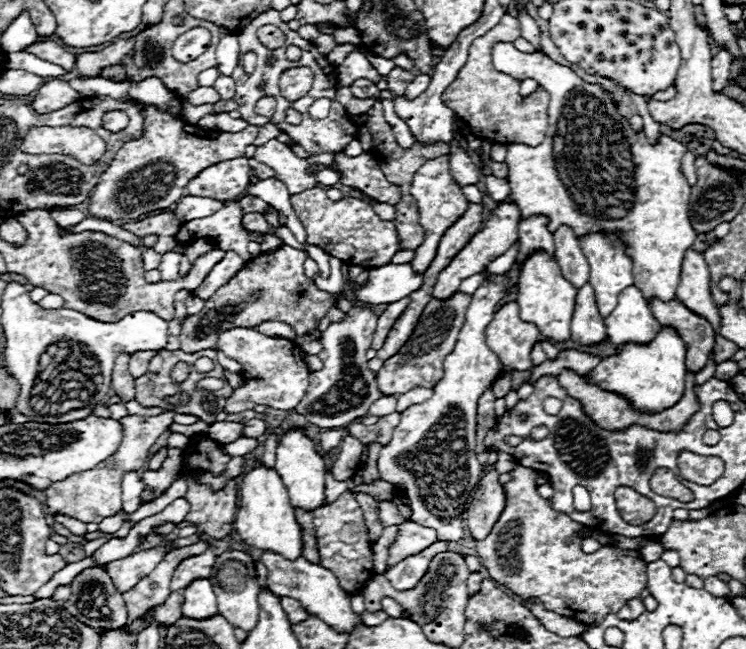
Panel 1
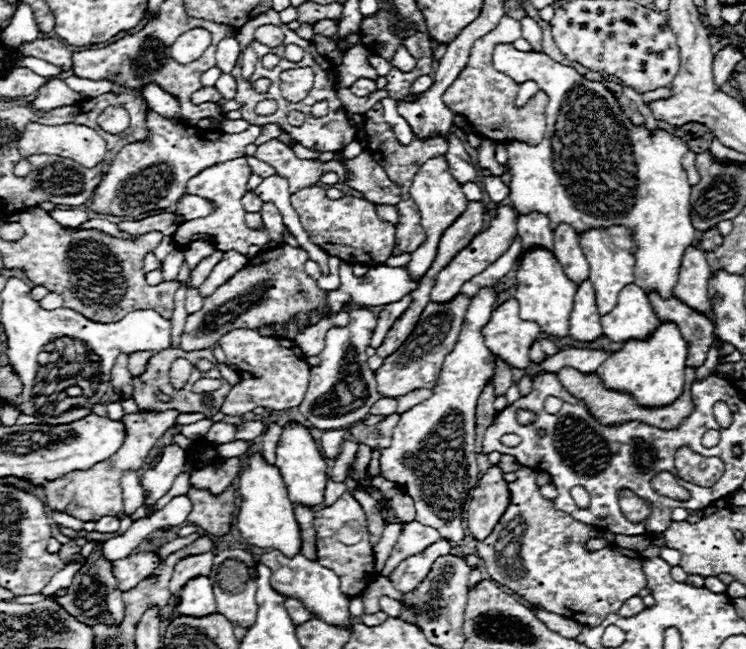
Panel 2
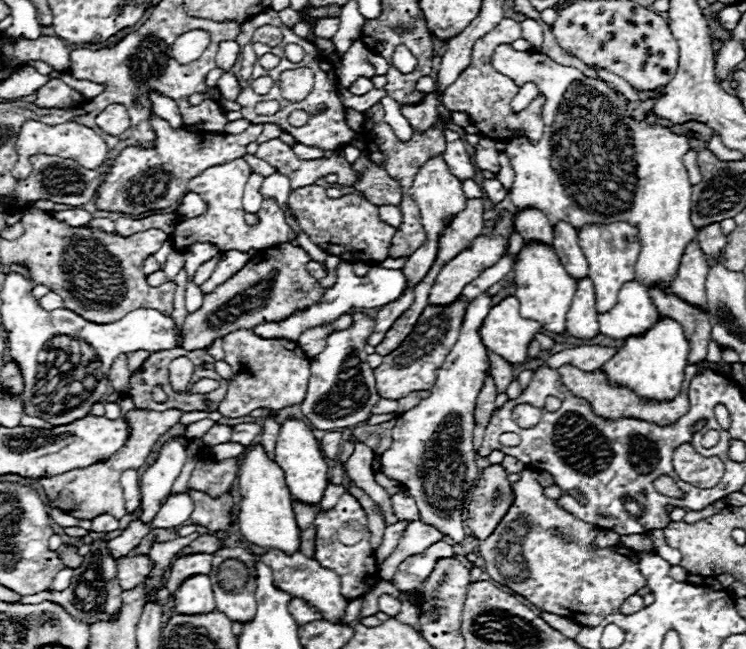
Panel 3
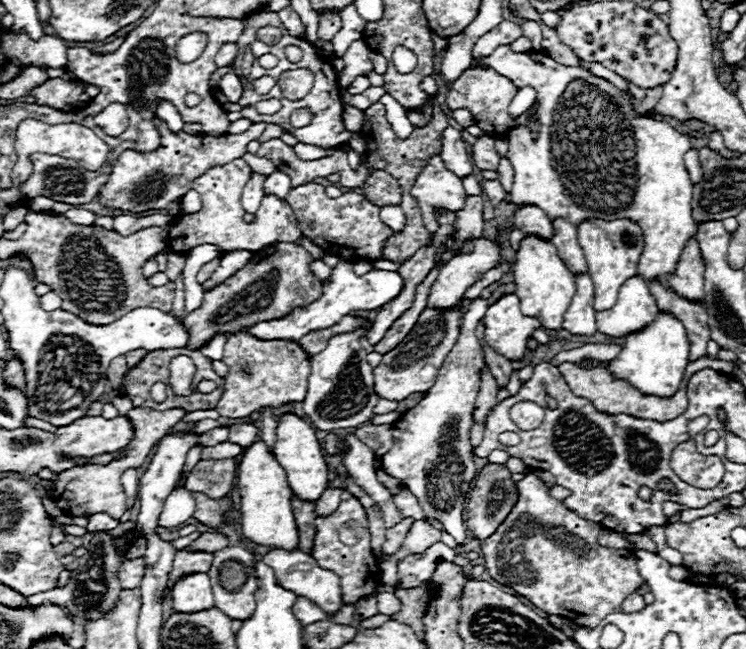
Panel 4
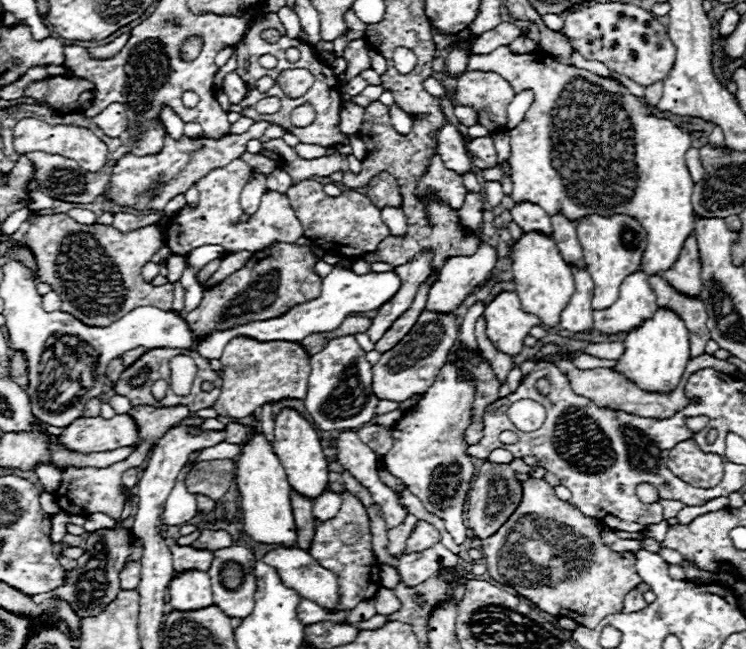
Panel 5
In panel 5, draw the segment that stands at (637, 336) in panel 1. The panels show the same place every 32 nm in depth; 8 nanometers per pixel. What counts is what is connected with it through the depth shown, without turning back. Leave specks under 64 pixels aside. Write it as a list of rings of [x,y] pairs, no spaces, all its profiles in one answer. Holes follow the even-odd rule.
[[[634,272],[634,276],[622,282],[620,296],[612,308],[594,310],[594,324],[596,330],[604,334],[630,332],[652,318],[656,310],[656,296],[648,284],[648,276],[644,272]]]

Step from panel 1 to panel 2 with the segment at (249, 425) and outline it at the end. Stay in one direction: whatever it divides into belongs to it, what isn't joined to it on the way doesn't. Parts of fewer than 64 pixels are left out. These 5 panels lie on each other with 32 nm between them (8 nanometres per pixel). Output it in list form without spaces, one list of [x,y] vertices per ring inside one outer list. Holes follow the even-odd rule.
[[[250,420],[250,422],[244,422],[240,424],[238,428],[238,436],[236,440],[256,440],[260,434],[264,434],[266,426],[262,420]]]

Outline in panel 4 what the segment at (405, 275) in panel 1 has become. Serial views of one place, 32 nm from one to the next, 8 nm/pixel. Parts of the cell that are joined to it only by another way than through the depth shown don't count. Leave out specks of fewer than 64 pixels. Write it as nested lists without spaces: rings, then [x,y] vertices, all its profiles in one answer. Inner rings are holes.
[[[340,260],[340,264],[334,268],[332,276],[330,276],[330,284],[324,284],[322,288],[322,296],[304,306],[304,308],[294,308],[294,312],[290,312],[288,316],[280,318],[280,320],[268,320],[262,324],[254,324],[250,330],[254,336],[264,338],[264,340],[290,340],[290,342],[298,342],[306,332],[310,330],[320,330],[320,328],[330,328],[334,326],[342,316],[350,314],[350,312],[358,312],[358,310],[378,310],[380,306],[388,304],[390,300],[394,300],[404,288],[404,280],[400,276],[400,272],[392,272],[392,270],[376,270],[372,268],[368,274],[364,276],[356,276],[352,272],[352,264],[346,260]]]

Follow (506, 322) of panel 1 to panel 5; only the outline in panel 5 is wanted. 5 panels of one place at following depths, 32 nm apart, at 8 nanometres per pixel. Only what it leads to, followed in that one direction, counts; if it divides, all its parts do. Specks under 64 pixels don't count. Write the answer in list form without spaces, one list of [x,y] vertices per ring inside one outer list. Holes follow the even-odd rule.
[[[516,292],[498,294],[484,312],[486,336],[504,354],[518,356],[524,348],[524,338],[532,326],[540,326],[538,316],[522,312]]]

